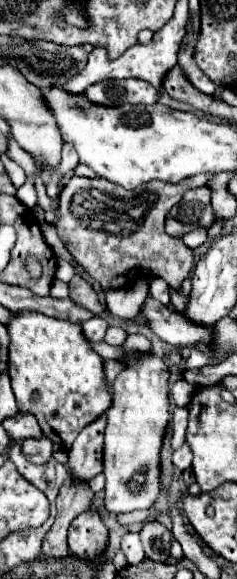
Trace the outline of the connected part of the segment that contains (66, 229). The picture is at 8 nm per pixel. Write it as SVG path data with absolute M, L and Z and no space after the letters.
M199 173L179 183L149 181L145 187L133 191L101 177L71 177L63 193L59 193L59 201L55 201L59 239L105 291L117 291L151 277L161 277L173 289L179 289L191 273L193 251L183 245L183 239L169 237L163 223L169 209L181 201L185 191L203 187L213 177L213 173Z

